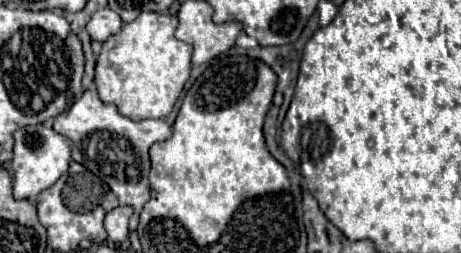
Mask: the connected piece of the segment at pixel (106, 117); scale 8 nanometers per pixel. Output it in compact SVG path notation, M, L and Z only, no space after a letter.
M87 89L67 111L55 117L53 129L71 141L73 161L85 165L113 189L119 205L133 205L129 230L135 231L139 213L149 201L149 147L157 141L169 139L171 127L163 119L131 121L119 115L113 105L101 103L95 89Z

